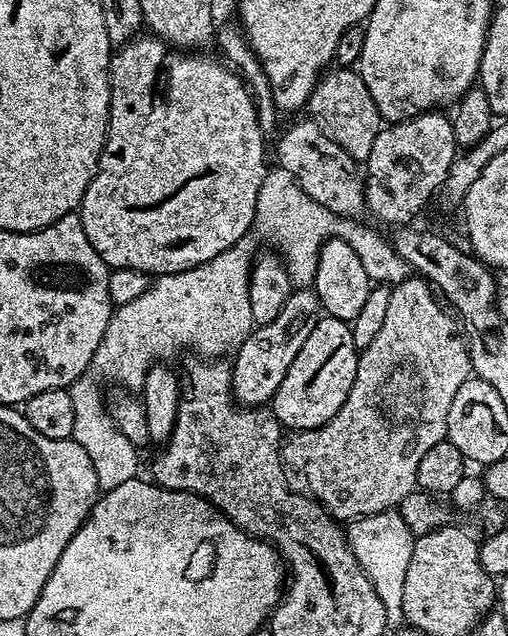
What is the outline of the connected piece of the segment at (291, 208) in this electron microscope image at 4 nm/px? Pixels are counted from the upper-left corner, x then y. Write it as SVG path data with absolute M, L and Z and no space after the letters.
M270 168L259 187L259 199L255 199L251 235L239 239L239 243L199 267L158 276L143 291L143 295L139 295L139 299L131 299L131 303L114 308L107 323L107 331L103 333L103 339L99 339L99 347L95 347L88 379L78 381L69 389L71 403L75 403L72 440L77 441L79 447L87 451L87 455L91 455L95 479L99 479L102 491L119 487L138 476L139 449L132 445L124 431L113 421L106 398L103 393L101 397L101 389L93 381L110 377L117 387L141 387L145 384L149 368L168 362L168 357L176 353L188 351L205 359L225 359L236 354L237 348L255 328L251 319L249 270L251 258L258 252L257 241L266 241L269 244L267 246L275 247L297 287L312 286L319 263L319 251L323 243L333 237L343 239L352 247L355 255L359 255L363 267L367 267L370 282L392 287L408 279L411 275L409 264L395 252L392 244L386 238L384 241L375 230L364 229L357 224L361 223L348 217L336 217L327 211L327 207L323 207L323 203L315 203L315 199L311 199L311 195L299 187L287 170Z

